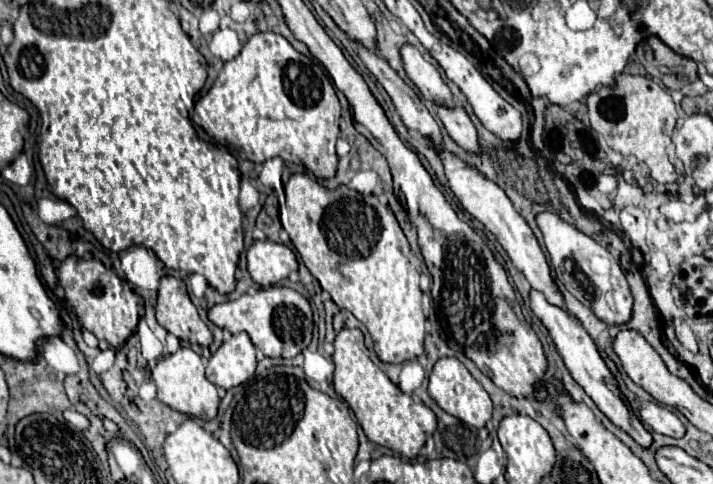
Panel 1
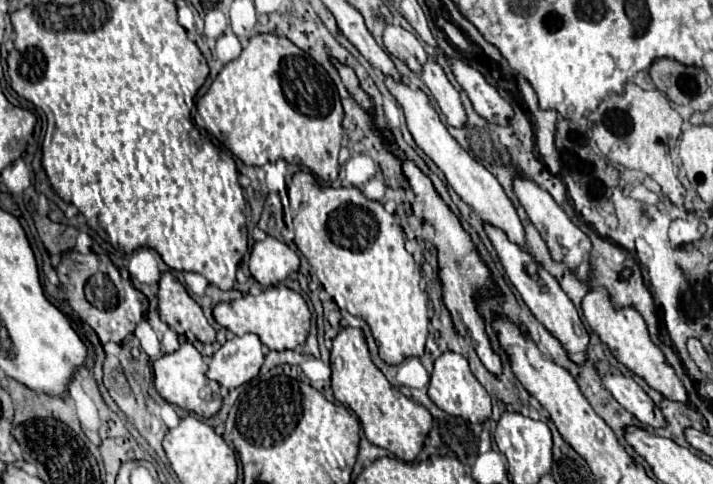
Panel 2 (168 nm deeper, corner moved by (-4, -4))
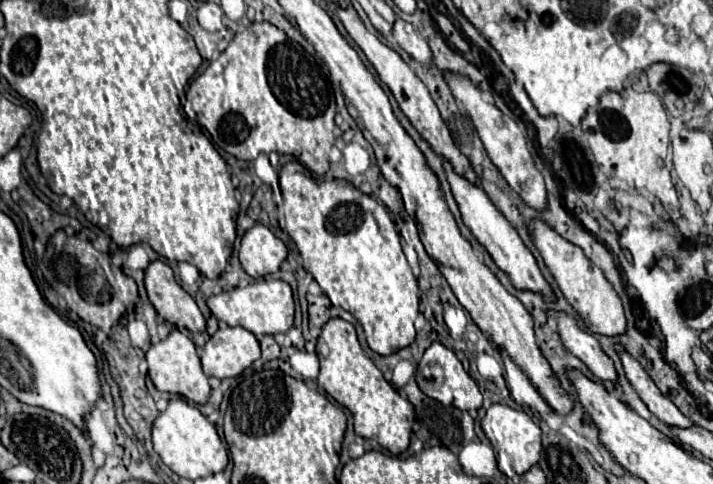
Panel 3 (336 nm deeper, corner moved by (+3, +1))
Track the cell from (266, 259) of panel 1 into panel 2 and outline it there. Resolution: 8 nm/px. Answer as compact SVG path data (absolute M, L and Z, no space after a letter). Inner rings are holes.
M267 236L255 242L249 258L249 272L261 286L275 286L299 270L299 256L285 242Z

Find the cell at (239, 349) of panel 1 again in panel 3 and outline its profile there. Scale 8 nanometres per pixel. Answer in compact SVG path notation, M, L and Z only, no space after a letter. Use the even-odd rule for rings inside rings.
M222 327L202 347L202 369L210 377L228 379L240 375L260 357L256 337L244 327Z

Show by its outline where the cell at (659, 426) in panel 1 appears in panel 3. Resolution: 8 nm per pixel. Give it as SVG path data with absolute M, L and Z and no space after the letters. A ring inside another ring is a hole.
M550 311L548 315L558 317L558 331L564 347L572 355L576 355L598 379L608 381L614 385L614 389L618 389L618 373L614 361L602 351L598 339L586 331L580 331L572 315L556 313L556 311Z

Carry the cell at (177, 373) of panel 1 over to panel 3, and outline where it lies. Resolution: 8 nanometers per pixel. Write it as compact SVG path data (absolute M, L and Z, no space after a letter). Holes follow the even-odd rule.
M174 329L164 341L154 343L146 351L146 361L148 361L148 375L158 391L182 395L186 401L196 403L196 405L204 405L208 401L210 385L208 385L208 377L202 373L200 359L196 355L196 347L194 347L192 339L186 337L184 333L180 333L178 329Z

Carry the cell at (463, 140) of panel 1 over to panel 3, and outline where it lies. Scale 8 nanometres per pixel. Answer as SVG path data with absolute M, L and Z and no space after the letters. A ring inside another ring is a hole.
M396 19L394 23L394 39L398 41L398 45L410 53L410 57L414 61L418 61L420 65L432 65L432 51L428 47L428 43L412 29L410 23Z

